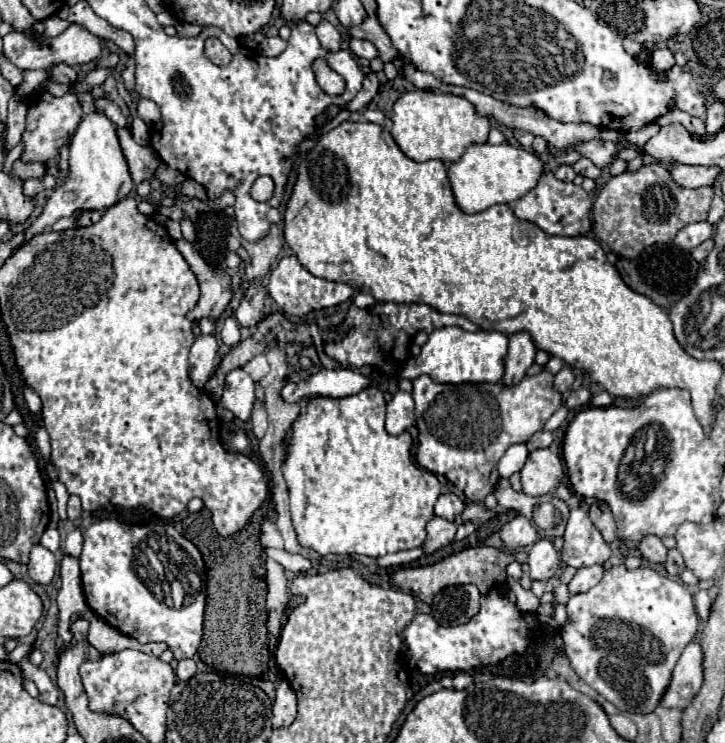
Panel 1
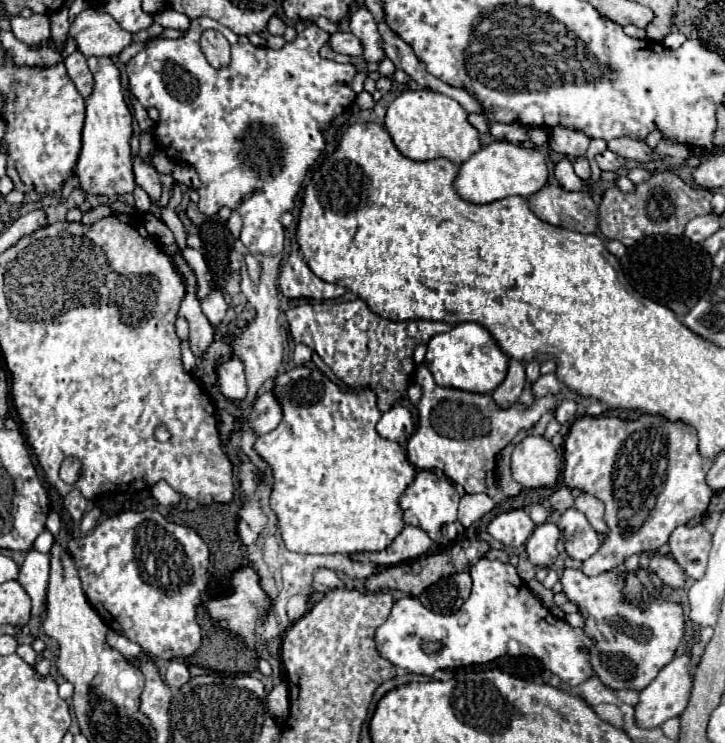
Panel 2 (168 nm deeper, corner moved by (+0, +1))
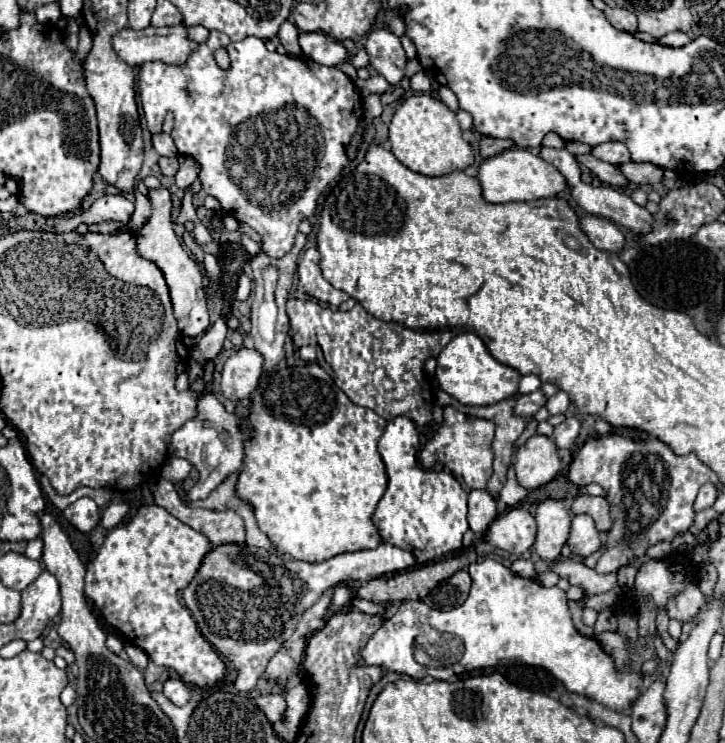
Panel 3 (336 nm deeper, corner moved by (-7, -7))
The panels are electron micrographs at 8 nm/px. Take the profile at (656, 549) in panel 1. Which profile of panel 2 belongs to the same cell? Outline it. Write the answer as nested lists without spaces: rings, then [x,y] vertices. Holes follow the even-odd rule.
[[[653,555],[649,563],[651,571],[671,589],[683,589],[685,587],[685,571],[679,567],[677,561],[667,559],[663,555]]]

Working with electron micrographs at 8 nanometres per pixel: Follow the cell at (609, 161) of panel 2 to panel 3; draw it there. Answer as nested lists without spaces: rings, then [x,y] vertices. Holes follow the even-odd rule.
[[[626,163],[626,165],[620,165],[620,171],[630,183],[636,183],[636,185],[652,185],[664,177],[662,169],[654,167],[652,163]]]

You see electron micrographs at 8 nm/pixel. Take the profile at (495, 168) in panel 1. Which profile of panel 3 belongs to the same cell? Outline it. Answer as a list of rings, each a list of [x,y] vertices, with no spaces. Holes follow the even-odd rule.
[[[506,149],[494,157],[488,157],[478,169],[478,181],[482,185],[482,197],[488,203],[510,203],[510,201],[534,201],[556,197],[566,189],[566,179],[560,171],[546,163],[542,157],[534,155],[528,149]]]

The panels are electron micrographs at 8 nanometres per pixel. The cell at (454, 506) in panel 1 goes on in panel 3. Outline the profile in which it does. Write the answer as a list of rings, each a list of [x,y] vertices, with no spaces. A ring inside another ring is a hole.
[[[396,417],[388,423],[384,435],[378,441],[378,451],[386,463],[386,473],[388,473],[388,489],[384,497],[378,503],[378,509],[374,513],[374,523],[382,535],[382,541],[392,543],[396,547],[408,549],[414,553],[418,563],[428,563],[442,559],[450,551],[456,551],[462,547],[462,535],[468,531],[468,521],[466,521],[466,497],[468,493],[462,489],[462,485],[454,479],[450,473],[434,473],[430,469],[422,469],[418,463],[418,451],[420,451],[420,439],[418,431],[412,419],[406,417]]]

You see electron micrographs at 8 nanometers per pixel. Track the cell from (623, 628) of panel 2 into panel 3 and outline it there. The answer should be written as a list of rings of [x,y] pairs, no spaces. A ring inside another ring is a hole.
[[[566,559],[566,561],[554,561],[550,563],[552,571],[556,571],[562,579],[568,579],[570,585],[576,585],[584,591],[584,595],[600,595],[616,587],[616,575],[600,575],[594,569],[588,569],[584,563]]]

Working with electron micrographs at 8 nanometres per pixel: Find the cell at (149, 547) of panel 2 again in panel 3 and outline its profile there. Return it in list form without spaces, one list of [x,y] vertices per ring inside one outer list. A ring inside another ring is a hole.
[[[140,507],[134,519],[130,519],[126,525],[122,523],[114,527],[108,533],[96,557],[88,563],[84,589],[88,601],[102,615],[106,625],[118,629],[130,645],[136,645],[146,651],[152,663],[176,669],[176,673],[186,683],[198,687],[212,687],[226,675],[224,663],[220,661],[212,645],[202,637],[194,617],[182,603],[182,591],[190,585],[190,581],[198,573],[198,567],[202,565],[202,559],[212,551],[212,547],[214,545],[202,533],[172,517],[164,507]]]

